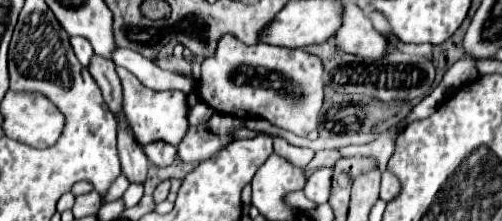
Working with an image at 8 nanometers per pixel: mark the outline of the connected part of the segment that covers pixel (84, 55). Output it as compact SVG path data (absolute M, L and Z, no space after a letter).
M71 36L71 46L73 46L73 50L75 50L77 60L87 68L89 60L91 60L91 56L93 56L93 48L91 48L89 40L87 40L87 38L81 38L81 36Z

